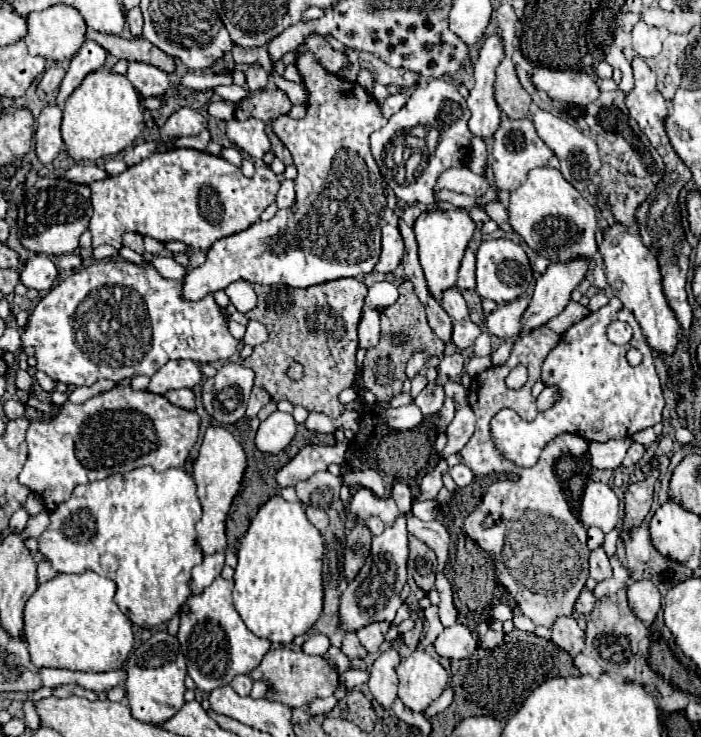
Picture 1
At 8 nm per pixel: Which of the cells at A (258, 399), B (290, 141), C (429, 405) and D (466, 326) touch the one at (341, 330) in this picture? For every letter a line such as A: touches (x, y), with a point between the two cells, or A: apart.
A: touches (264, 389)
B: touches (306, 287)
C: apart
D: apart

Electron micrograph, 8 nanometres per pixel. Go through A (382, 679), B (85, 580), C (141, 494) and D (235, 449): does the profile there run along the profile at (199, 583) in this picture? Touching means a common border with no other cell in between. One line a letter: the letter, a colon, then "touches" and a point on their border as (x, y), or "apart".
A: apart
B: apart
C: touches (190, 575)
D: touches (215, 551)

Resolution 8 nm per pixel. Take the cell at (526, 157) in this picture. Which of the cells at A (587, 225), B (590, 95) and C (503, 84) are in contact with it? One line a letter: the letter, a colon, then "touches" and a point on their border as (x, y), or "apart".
A: touches (527, 174)
B: apart
C: touches (514, 119)

